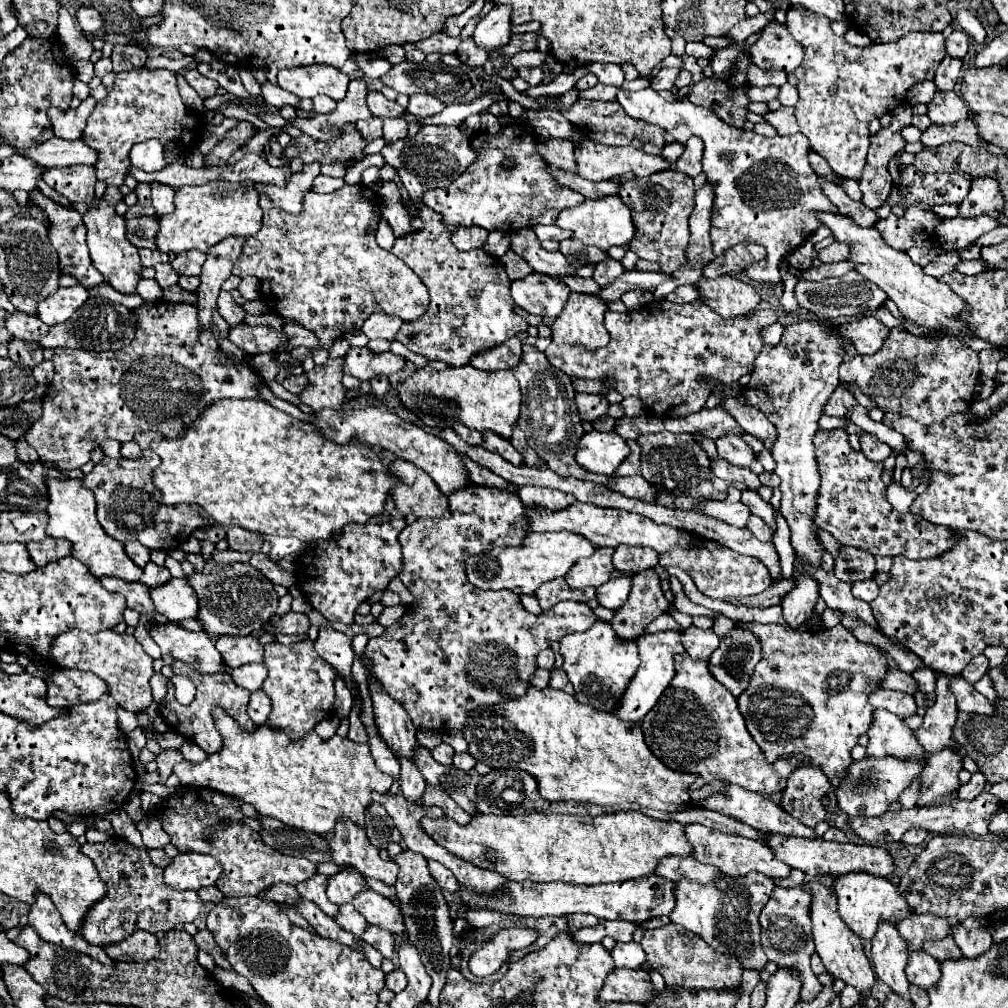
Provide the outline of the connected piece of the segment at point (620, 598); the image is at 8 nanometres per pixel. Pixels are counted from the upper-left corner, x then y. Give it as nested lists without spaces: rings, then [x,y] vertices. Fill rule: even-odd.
[[[627,575],[613,577],[611,581],[607,581],[605,585],[601,585],[597,589],[599,605],[603,605],[607,609],[619,609],[627,601],[629,591],[631,591],[631,577],[627,577]]]

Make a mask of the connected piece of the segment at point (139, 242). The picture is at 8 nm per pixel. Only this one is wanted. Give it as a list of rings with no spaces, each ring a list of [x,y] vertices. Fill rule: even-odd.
[[[137,217],[137,219],[127,219],[127,239],[135,247],[147,247],[155,249],[155,237],[159,233],[159,223],[157,217]]]

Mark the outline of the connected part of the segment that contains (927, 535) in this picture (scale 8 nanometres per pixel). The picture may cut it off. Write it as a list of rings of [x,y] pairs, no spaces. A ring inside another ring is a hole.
[[[821,429],[815,435],[815,449],[821,473],[815,521],[841,545],[851,545],[871,555],[903,555],[907,559],[931,559],[951,549],[955,539],[947,527],[919,519],[915,521],[911,513],[901,515],[891,507],[885,499],[885,483],[881,481],[883,463],[873,463],[861,451],[855,451],[847,441],[845,429]]]

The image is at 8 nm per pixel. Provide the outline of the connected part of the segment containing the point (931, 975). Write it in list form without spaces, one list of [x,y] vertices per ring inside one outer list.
[[[925,951],[909,955],[909,963],[907,963],[905,973],[907,973],[907,979],[911,985],[923,987],[923,989],[933,987],[941,977],[939,963]]]

